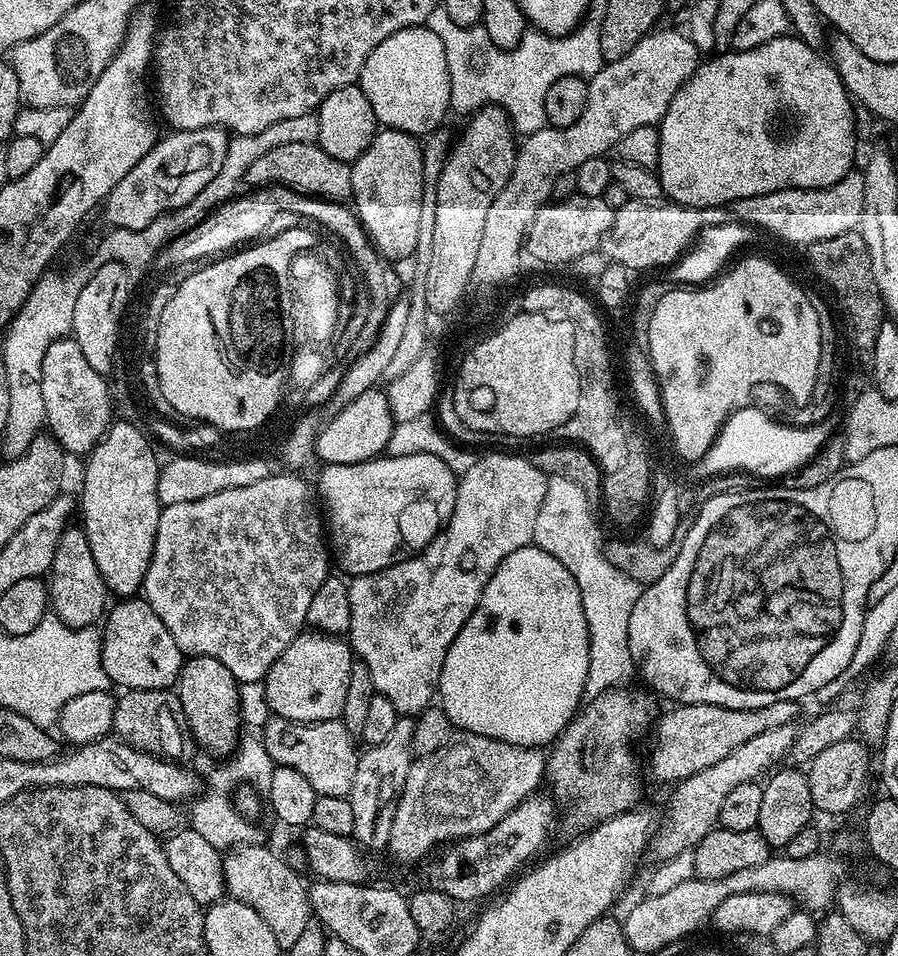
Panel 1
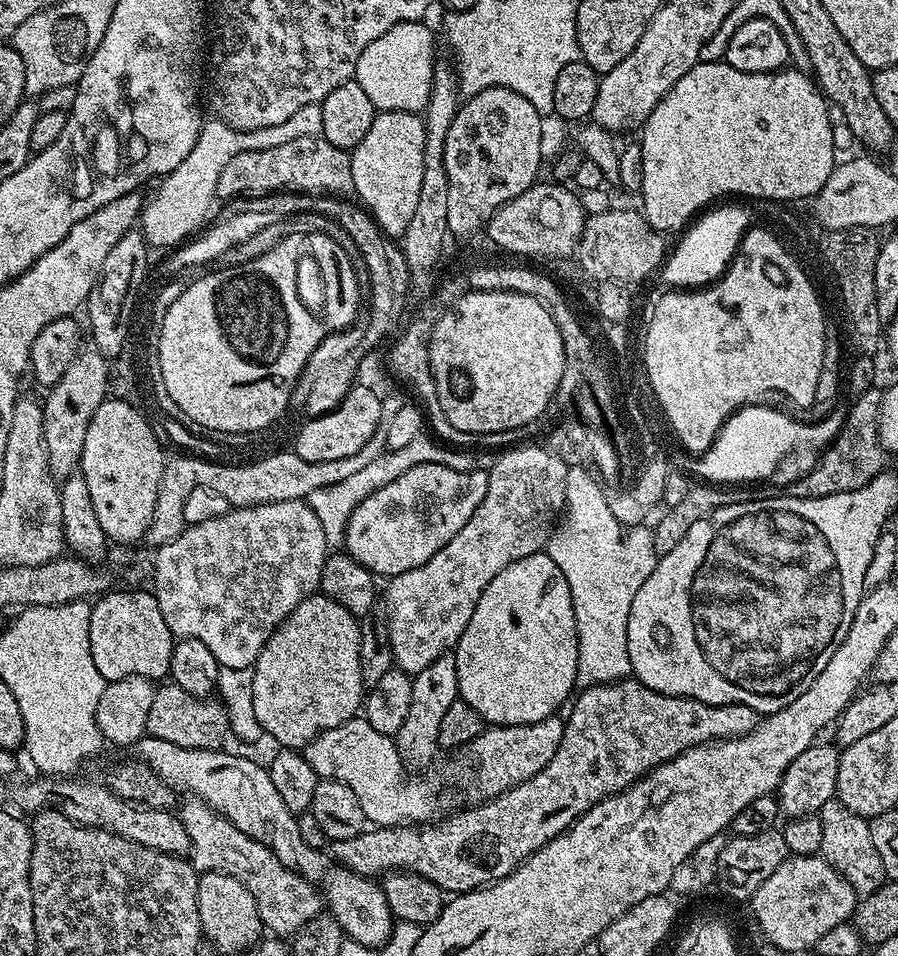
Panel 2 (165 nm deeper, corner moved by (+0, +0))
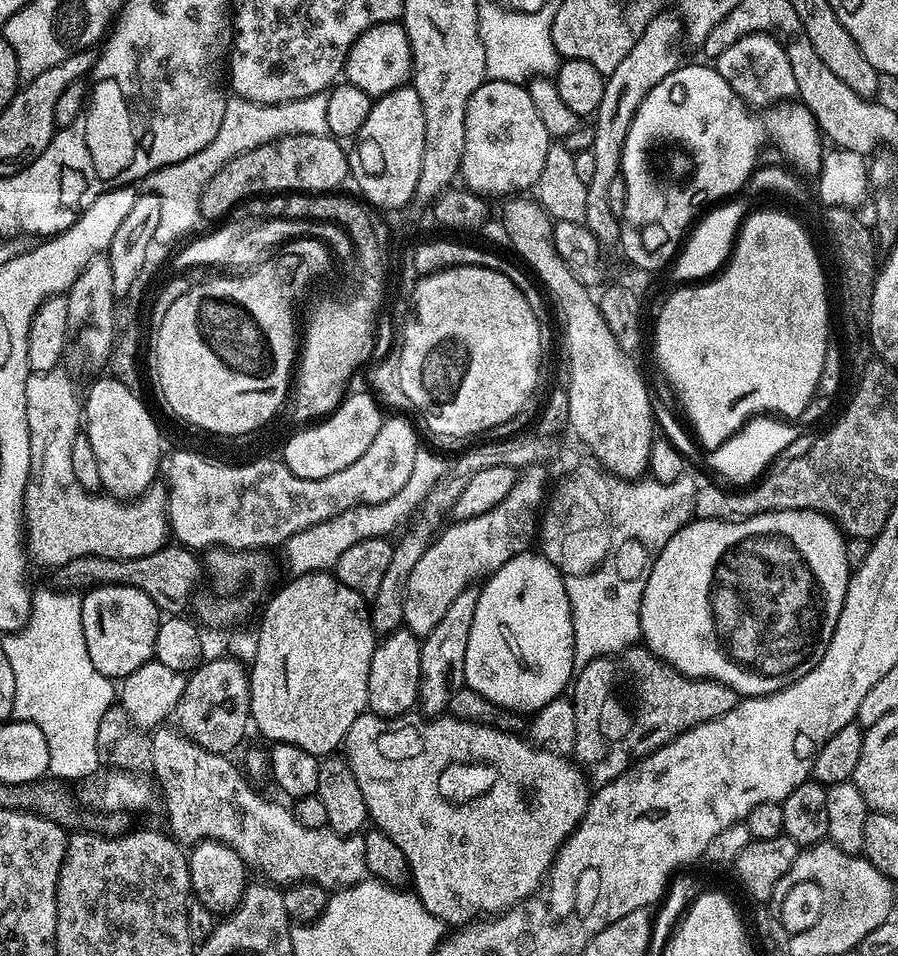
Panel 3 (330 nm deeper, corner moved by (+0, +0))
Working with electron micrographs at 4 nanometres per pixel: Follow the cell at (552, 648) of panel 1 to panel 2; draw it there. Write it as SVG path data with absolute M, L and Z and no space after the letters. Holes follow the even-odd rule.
M541 550L510 562L510 566L482 590L482 598L478 598L474 614L470 614L470 622L456 644L454 655L459 699L474 706L485 725L542 722L542 718L557 715L561 711L559 708L569 703L572 688L577 687L578 674L574 602L570 598L566 574L554 566L554 558L550 558L547 551Z

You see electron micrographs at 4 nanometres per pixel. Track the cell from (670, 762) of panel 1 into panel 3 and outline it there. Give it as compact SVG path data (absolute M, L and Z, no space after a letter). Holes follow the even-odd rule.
M633 646L624 649L623 652L615 652L612 656L603 656L594 662L587 664L585 668L579 669L575 673L574 683L570 688L570 699L574 706L574 722L576 723L576 741L574 742L574 760L577 765L586 773L589 781L593 785L599 786L609 784L614 778L618 778L622 773L627 772L629 768L638 760L643 760L645 756L656 752L662 746L666 746L681 732L689 732L694 726L702 722L710 722L722 718L722 714L730 714L734 706L740 703L742 697L736 693L730 686L726 686L717 680L693 680L691 676L683 676L681 672L674 669L665 660L660 660L653 652L649 652L643 646Z

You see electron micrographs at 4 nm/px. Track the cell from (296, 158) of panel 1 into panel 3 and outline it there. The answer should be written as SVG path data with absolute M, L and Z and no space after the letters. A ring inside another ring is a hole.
M294 134L271 140L254 150L246 150L246 154L238 154L226 162L210 182L206 182L200 203L201 217L205 221L223 221L231 208L232 211L239 209L244 201L265 194L337 191L341 187L339 184L350 176L349 153L340 144L343 143L331 134Z

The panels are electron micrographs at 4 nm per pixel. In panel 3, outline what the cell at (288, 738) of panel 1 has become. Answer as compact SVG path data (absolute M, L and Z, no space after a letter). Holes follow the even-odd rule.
M366 710L358 718L354 718L354 726L350 726L346 734L342 752L350 770L354 770L354 778L358 782L358 790L362 790L362 798L366 798L371 823L397 843L399 850L405 854L414 895L426 910L430 910L430 914L434 914L434 918L438 918L446 926L463 926L477 918L491 918L533 895L543 885L549 868L560 853L560 847L567 842L588 809L590 781L569 757L533 746L523 735L494 730L490 726L478 726L474 722L454 718L451 714L441 714L435 718L425 718L420 714L385 718Z

